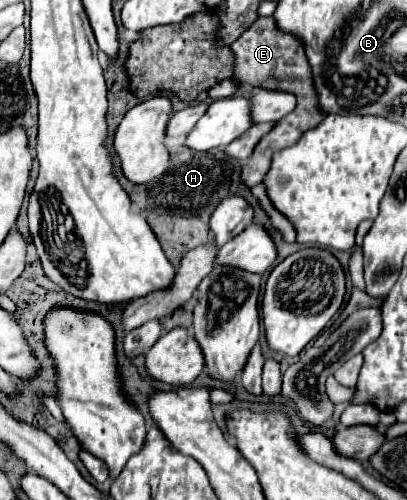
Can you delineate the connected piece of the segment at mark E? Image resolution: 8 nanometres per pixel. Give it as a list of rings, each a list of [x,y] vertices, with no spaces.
[[[262,17],[256,19],[254,25],[250,25],[250,29],[246,29],[232,45],[230,45],[232,53],[234,53],[234,75],[232,79],[238,85],[250,85],[250,87],[260,87],[260,89],[280,89],[286,93],[296,95],[296,109],[292,113],[288,113],[286,117],[278,119],[276,125],[272,127],[270,133],[266,133],[258,145],[254,147],[254,153],[250,155],[250,159],[242,165],[242,183],[252,189],[254,185],[258,185],[268,167],[270,167],[270,159],[272,153],[276,153],[278,149],[290,147],[298,141],[298,137],[302,137],[304,131],[316,127],[324,117],[318,113],[318,97],[316,97],[316,89],[314,89],[314,81],[312,81],[312,71],[310,65],[306,61],[304,55],[304,47],[302,43],[286,33],[280,33],[280,29],[274,25],[272,17]]]

